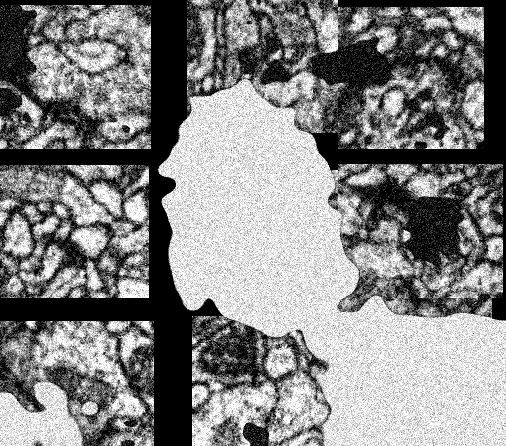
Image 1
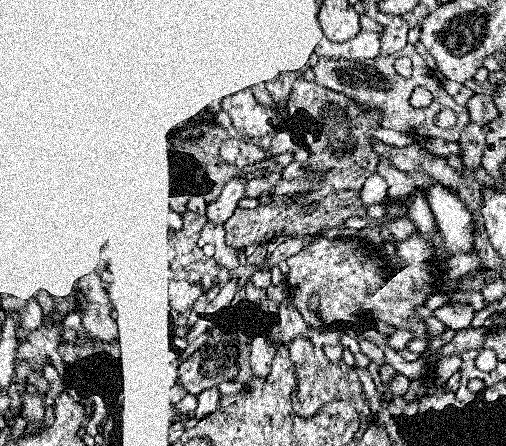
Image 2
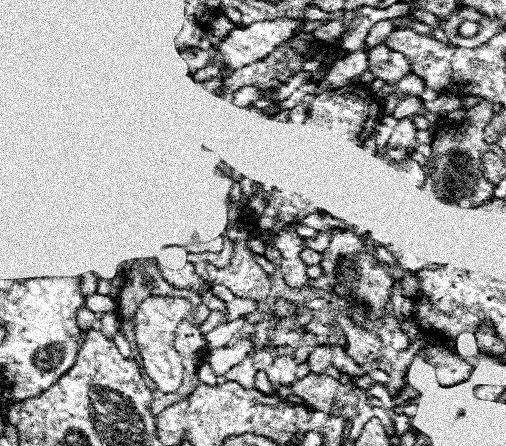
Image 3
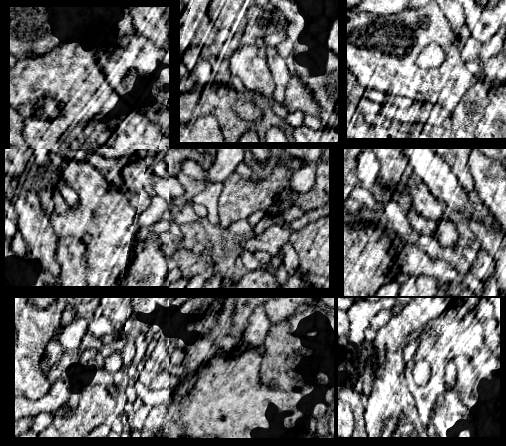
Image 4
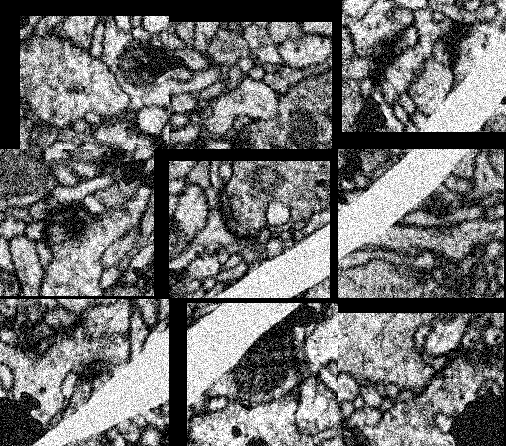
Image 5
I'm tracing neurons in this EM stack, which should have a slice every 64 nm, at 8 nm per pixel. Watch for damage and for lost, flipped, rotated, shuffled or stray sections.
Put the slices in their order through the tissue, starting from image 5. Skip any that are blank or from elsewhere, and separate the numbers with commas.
5, 1, 2, 4, 3

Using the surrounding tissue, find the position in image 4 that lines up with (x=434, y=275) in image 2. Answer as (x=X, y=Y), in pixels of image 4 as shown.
(x=401, y=247)

